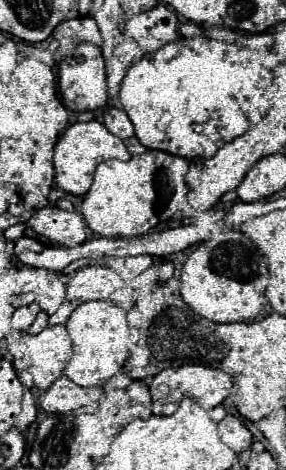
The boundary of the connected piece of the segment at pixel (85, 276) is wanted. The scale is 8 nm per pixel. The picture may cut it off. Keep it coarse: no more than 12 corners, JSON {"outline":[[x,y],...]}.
{"outline":[[109,266],[73,274],[67,300],[49,316],[65,326],[87,300],[111,300],[125,280]]}

